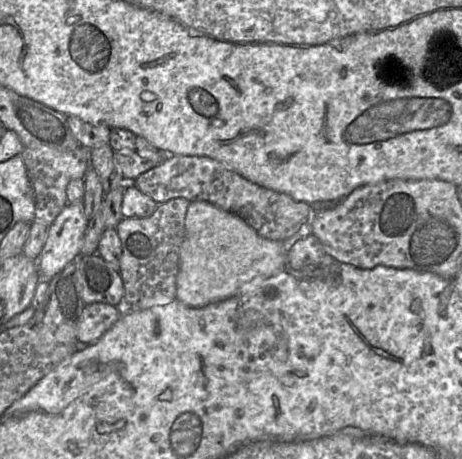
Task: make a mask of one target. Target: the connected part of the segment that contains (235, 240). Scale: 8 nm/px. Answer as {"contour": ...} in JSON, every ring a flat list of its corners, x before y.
{"contour":[[190,201,185,217,185,238,180,247,180,266,176,282,176,299,187,306,201,308,210,303,219,302,236,295,243,285,254,279,270,277,281,270,287,269,288,253,293,247,289,247,289,240,274,241,263,238,239,216,226,212,206,201]]}

